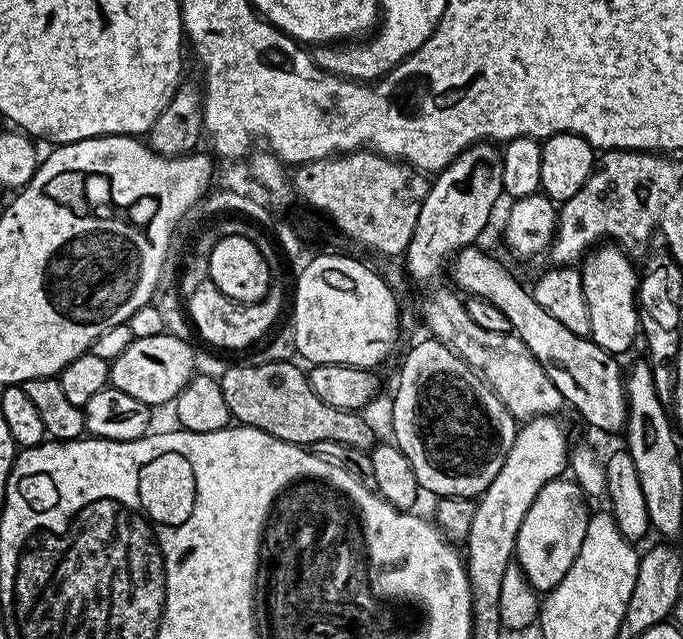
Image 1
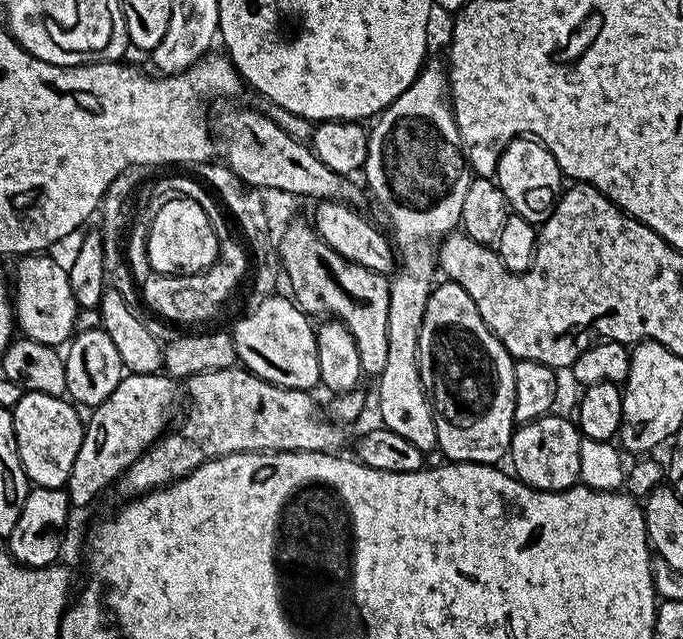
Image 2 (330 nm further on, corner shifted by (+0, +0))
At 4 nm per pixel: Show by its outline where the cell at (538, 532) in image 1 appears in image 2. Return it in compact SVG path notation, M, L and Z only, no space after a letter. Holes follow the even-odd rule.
M549 414L528 424L521 424L513 431L510 460L516 463L515 475L537 490L567 490L580 480L580 429L571 419Z

